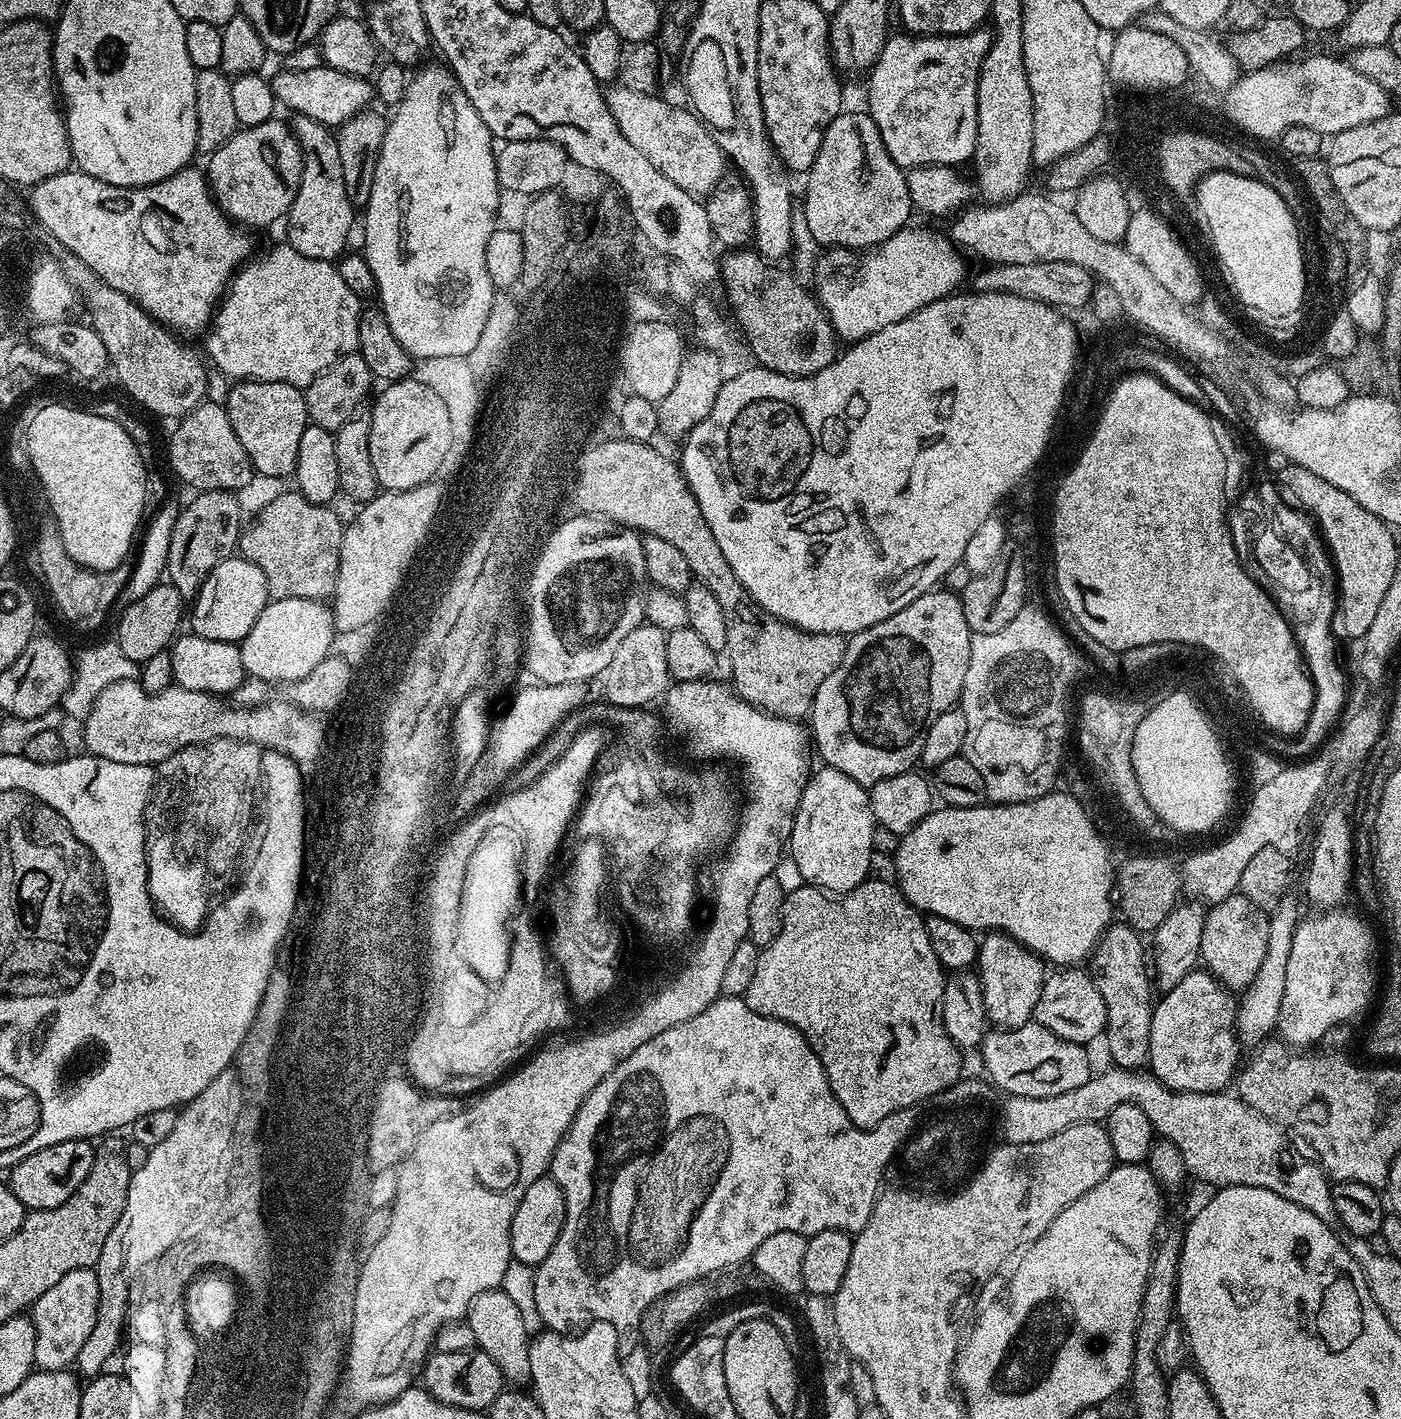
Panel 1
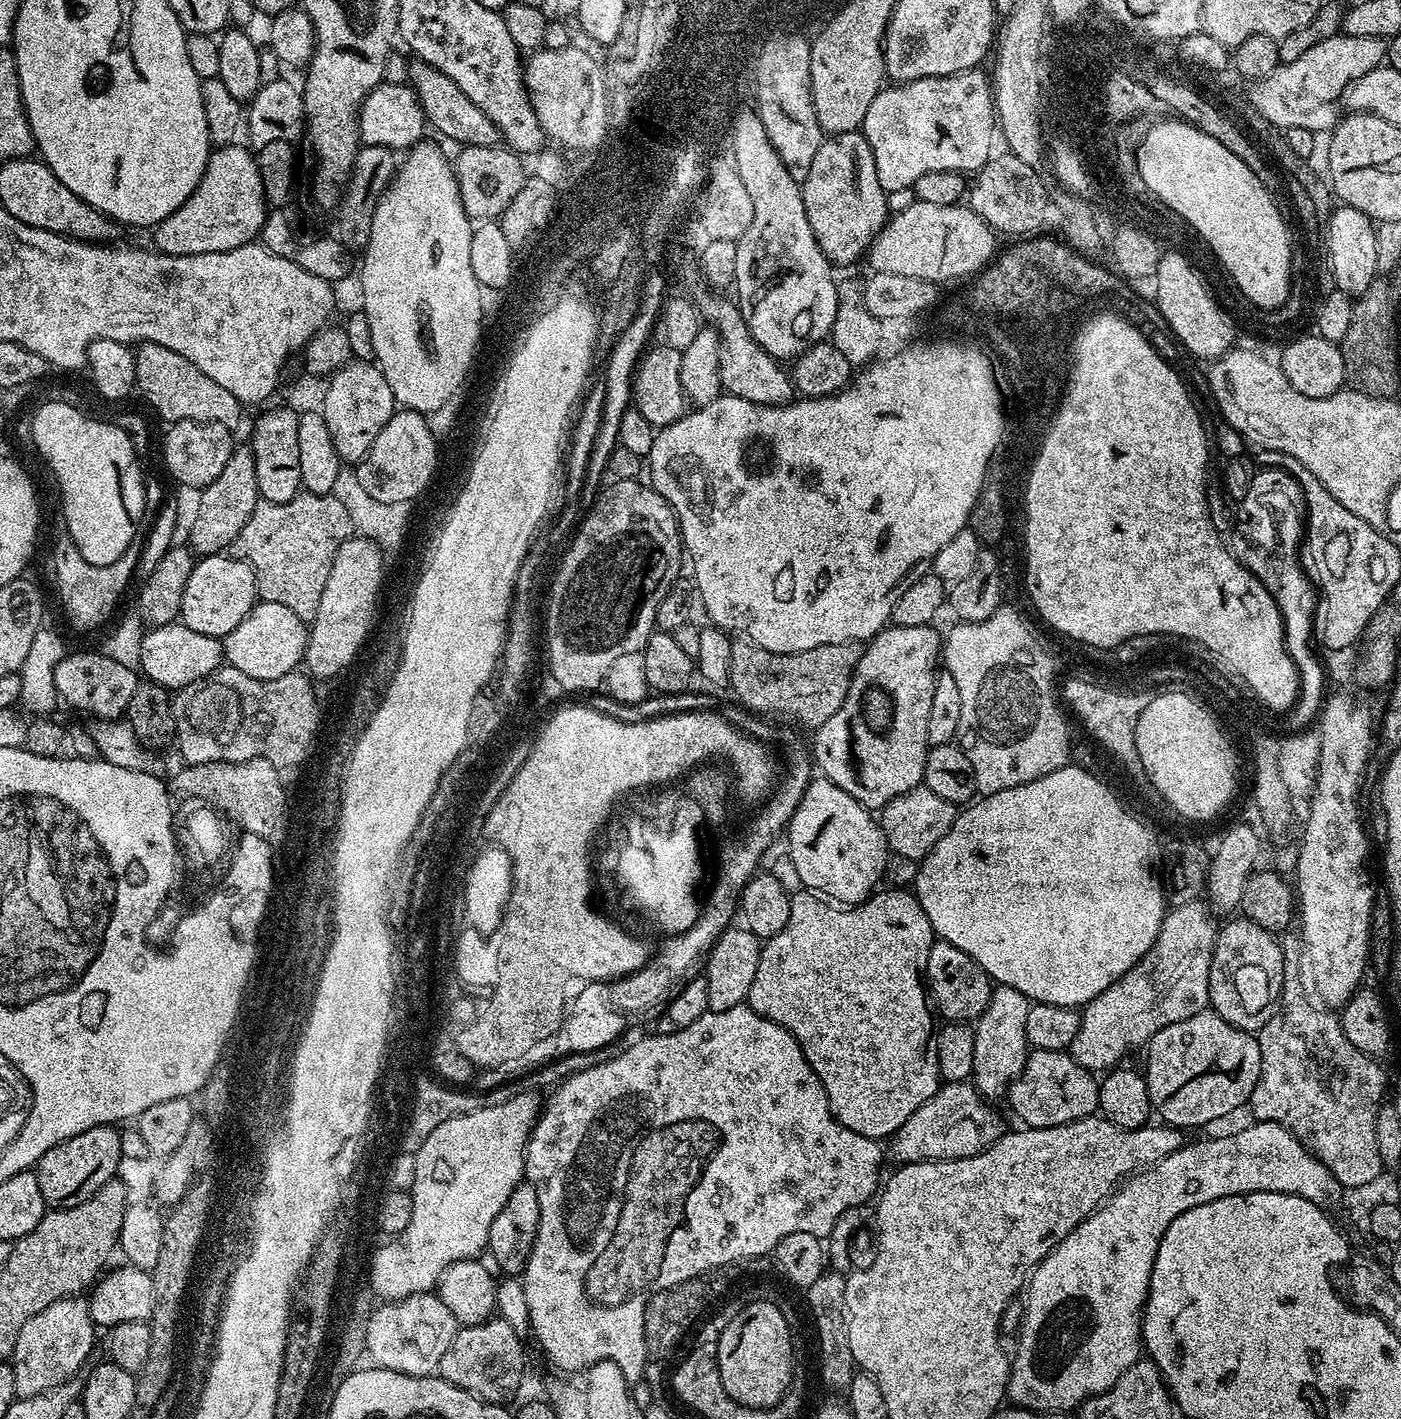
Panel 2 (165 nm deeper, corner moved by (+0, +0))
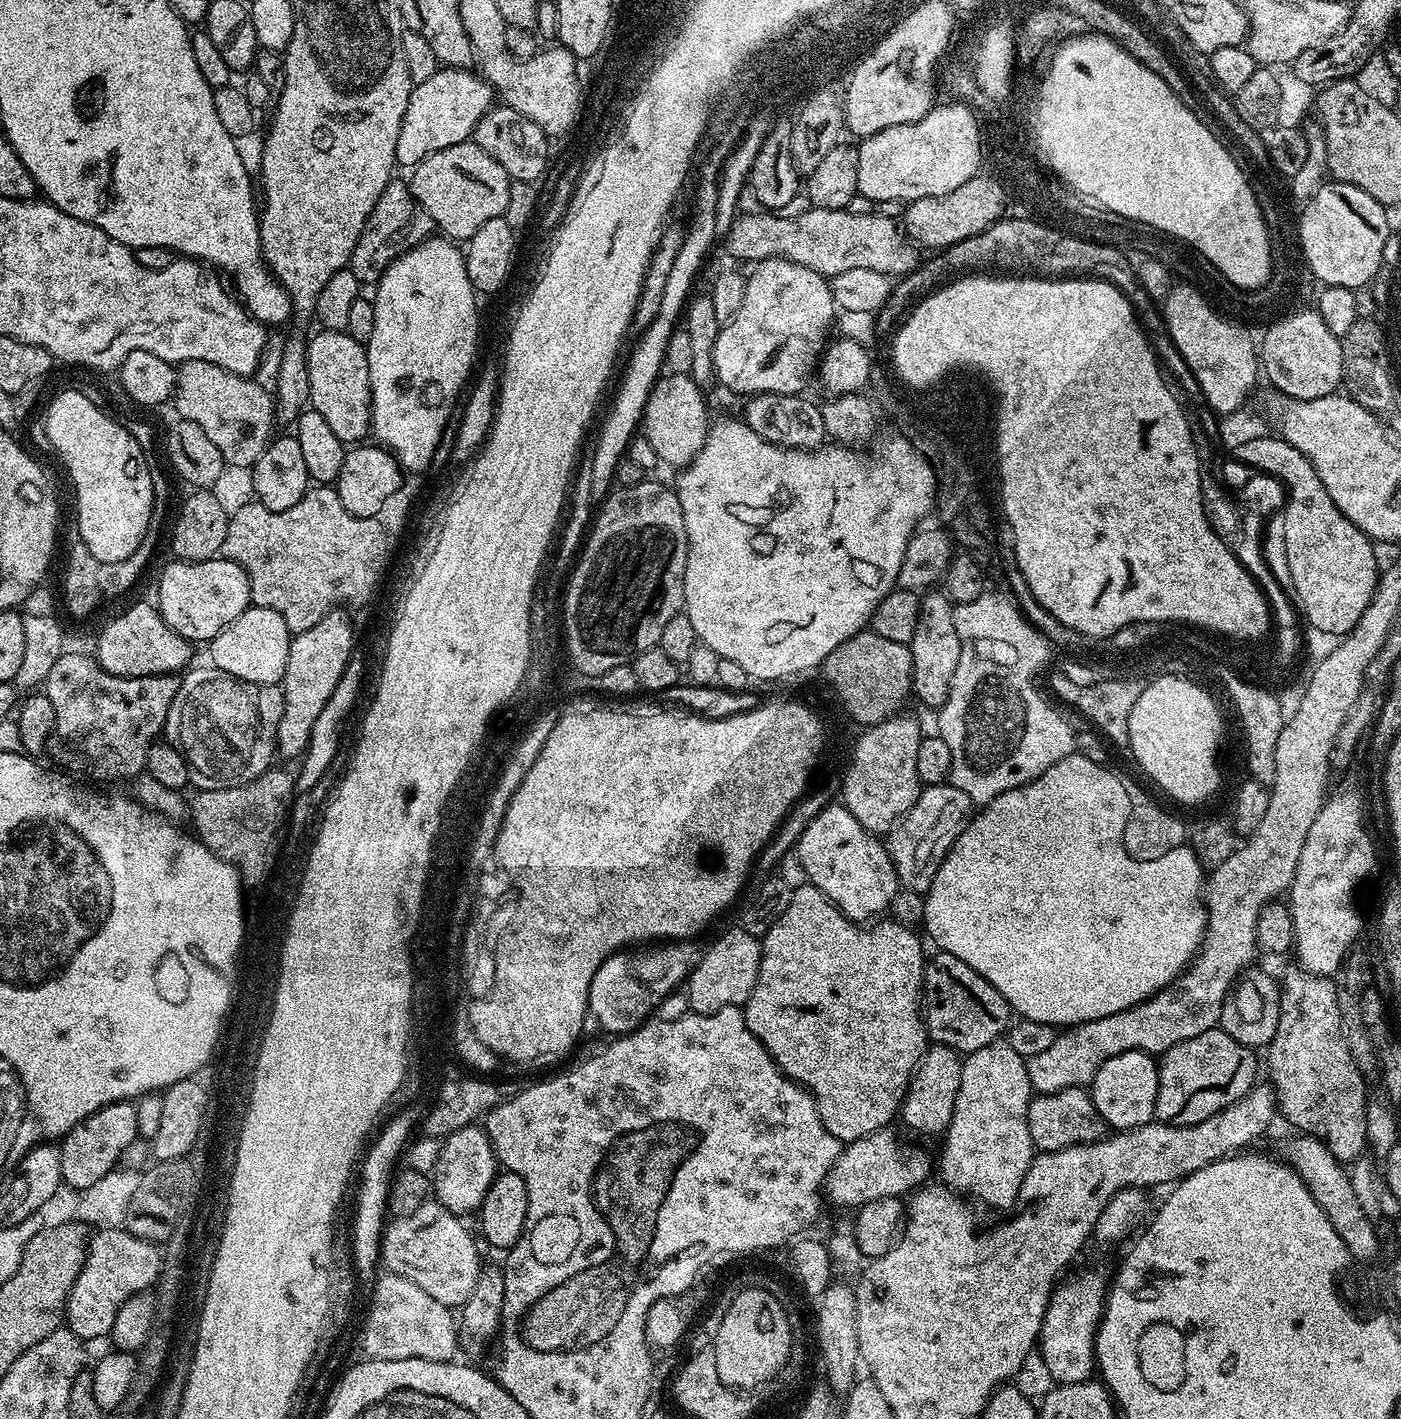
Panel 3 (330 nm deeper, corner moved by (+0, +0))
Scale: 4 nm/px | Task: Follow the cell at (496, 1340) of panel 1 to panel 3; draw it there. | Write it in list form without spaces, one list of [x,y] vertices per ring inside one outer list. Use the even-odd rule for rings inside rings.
[[[425,1202],[414,1214],[395,1217],[385,1227],[380,1245],[382,1264],[383,1267],[388,1267],[385,1269],[389,1273],[405,1276],[407,1280],[414,1282],[414,1286],[422,1286],[422,1290],[426,1290],[430,1298],[453,1310],[459,1309],[470,1298],[471,1292],[474,1291],[474,1282],[478,1282],[478,1274],[482,1267],[482,1259],[480,1260],[479,1254],[476,1253],[476,1244],[460,1220],[463,1219],[457,1213],[442,1207],[439,1202]]]

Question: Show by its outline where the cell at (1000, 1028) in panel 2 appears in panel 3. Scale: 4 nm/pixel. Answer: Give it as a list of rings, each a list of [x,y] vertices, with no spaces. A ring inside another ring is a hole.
[[[1007,1042],[987,1044],[982,1046],[982,1050],[974,1050],[963,1057],[962,1082],[958,1086],[958,1098],[954,1102],[954,1114],[950,1118],[947,1129],[942,1136],[942,1139],[944,1139],[944,1149],[940,1152],[940,1160],[938,1156],[938,1172],[944,1175],[943,1183],[947,1187],[955,1190],[957,1193],[963,1194],[965,1197],[971,1198],[973,1201],[975,1201],[974,1199],[981,1200],[982,1203],[989,1204],[992,1208],[1008,1208],[1012,1203],[1015,1205],[1019,1201],[1020,1187],[1034,1159],[1030,1126],[1028,1125],[1028,1107],[1033,1095],[1032,1083],[1030,1082],[1030,1074],[1028,1073],[1025,1057],[1020,1056],[1018,1050],[1014,1050]]]

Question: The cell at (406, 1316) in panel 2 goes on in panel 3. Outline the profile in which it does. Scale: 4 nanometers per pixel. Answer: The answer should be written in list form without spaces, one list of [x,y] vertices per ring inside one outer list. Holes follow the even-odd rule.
[[[384,1274],[384,1277],[377,1279],[371,1285],[370,1299],[366,1304],[366,1314],[368,1317],[364,1320],[364,1337],[361,1338],[360,1344],[364,1347],[364,1356],[369,1360],[409,1360],[410,1358],[418,1358],[419,1360],[429,1360],[430,1362],[452,1362],[457,1359],[456,1356],[456,1340],[458,1341],[458,1320],[454,1315],[453,1309],[447,1308],[442,1302],[430,1298],[430,1294],[426,1294],[426,1290],[422,1290],[422,1286],[414,1286],[414,1282],[407,1280],[405,1276],[395,1274]]]

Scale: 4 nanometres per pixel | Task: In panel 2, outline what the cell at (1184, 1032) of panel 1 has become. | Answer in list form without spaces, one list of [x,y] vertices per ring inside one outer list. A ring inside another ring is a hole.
[[[1211,1010],[1194,1014],[1192,1018],[1182,1018],[1182,1022],[1170,1022],[1170,1026],[1162,1026],[1158,1034],[1148,1041],[1148,1072],[1143,1073],[1144,1081],[1150,1094],[1153,1113],[1161,1116],[1165,1125],[1189,1130],[1199,1124],[1212,1124],[1240,1107],[1247,1105],[1252,1099],[1254,1086],[1258,1086],[1258,1078],[1262,1070],[1262,1054],[1259,1039],[1253,1033],[1235,1028],[1226,1018],[1222,1018]]]

